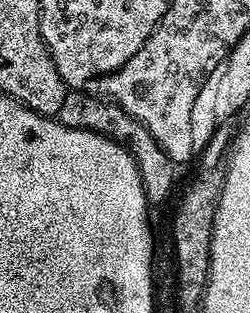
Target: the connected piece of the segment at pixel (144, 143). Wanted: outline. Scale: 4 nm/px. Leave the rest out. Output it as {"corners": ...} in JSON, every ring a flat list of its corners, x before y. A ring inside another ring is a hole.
{"corners":[[67,91,57,120,68,127,92,131,119,141,134,157,136,167,140,171,147,202,151,206,162,205,169,199,170,192,174,189,175,162,171,161,170,156,162,150,160,143,156,143,156,139,152,139,152,131,148,131,148,127,144,127,139,121,132,119,132,115,128,115,128,111,120,108,115,101,108,101,105,97,94,97,91,93]]}

